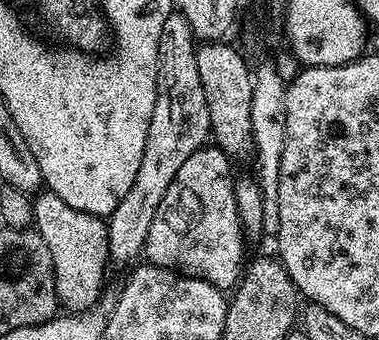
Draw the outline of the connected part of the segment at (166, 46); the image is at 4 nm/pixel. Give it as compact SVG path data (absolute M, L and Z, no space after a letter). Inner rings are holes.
M171 25L162 28L162 40L160 41L160 81L158 93L154 104L154 116L150 116L150 128L146 136L146 148L142 152L142 164L138 168L138 176L134 176L134 184L130 184L130 192L126 192L124 199L114 208L114 212L107 215L108 223L108 257L113 263L128 262L131 258L140 258L150 224L154 224L154 212L158 212L158 204L162 204L162 196L166 196L166 188L178 176L178 168L194 156L201 146L209 141L212 129L210 128L210 112L206 104L206 92L202 92L202 80L198 76L198 64L196 63L196 46L193 39L172 38Z

